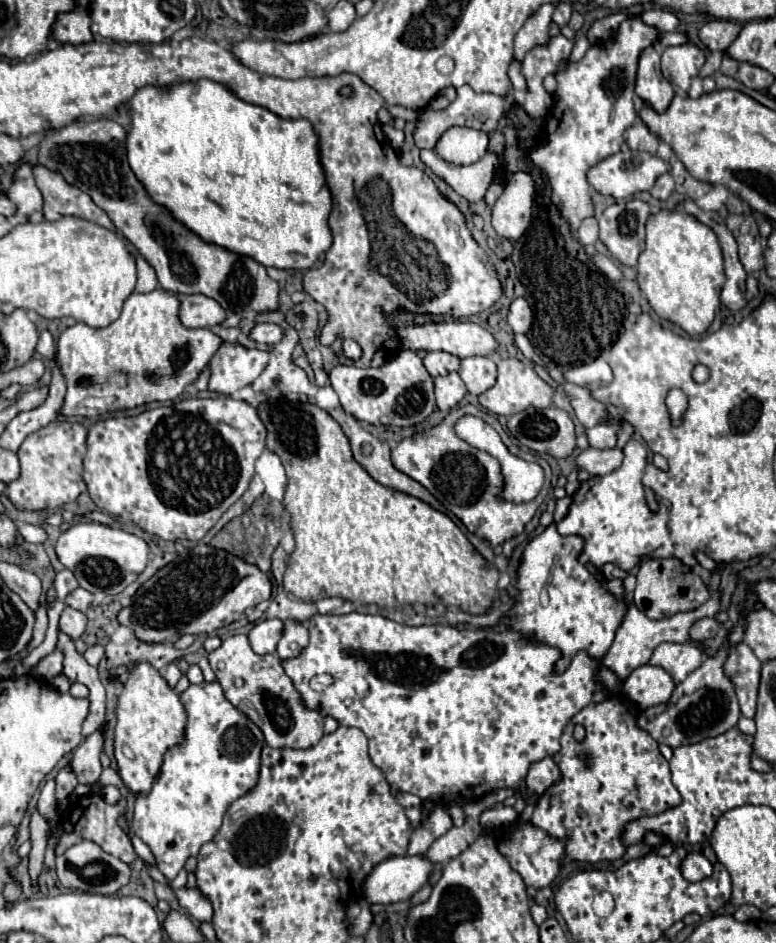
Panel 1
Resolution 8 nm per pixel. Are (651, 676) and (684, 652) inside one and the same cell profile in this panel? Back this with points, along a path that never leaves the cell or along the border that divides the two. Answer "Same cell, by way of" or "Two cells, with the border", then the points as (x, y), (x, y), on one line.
Two cells, with the border (649, 664), (653, 665), (654, 667), (662, 667), (662, 669), (665, 669), (670, 674), (670, 677), (672, 677), (675, 684)

